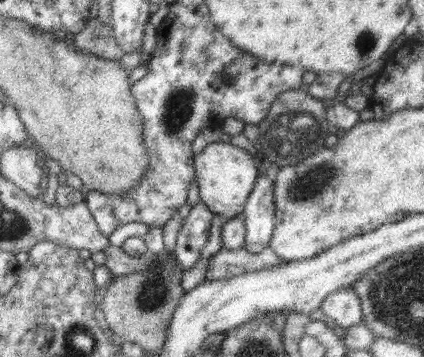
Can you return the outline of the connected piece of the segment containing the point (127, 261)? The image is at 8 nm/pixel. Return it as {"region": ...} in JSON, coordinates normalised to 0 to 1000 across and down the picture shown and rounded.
{"region":[[[262,683],[245,700],[245,709],[250,711],[245,742],[257,751],[257,762],[269,773],[342,756],[373,725],[373,717],[354,700],[333,720],[318,720],[300,711],[288,692]]]}

